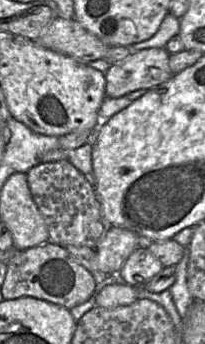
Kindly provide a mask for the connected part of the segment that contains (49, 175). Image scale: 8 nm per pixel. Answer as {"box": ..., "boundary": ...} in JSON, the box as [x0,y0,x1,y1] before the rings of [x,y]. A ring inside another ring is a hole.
{"box":[27,160,110,249],"boundary":[[[67,160],[41,162],[27,172],[28,186],[49,232],[49,242],[96,249],[110,229],[92,180]]]}

